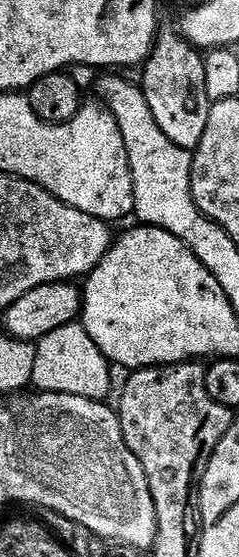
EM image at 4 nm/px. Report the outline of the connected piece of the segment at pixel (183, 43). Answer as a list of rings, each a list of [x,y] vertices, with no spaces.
[[[161,31],[152,48],[152,55],[146,61],[148,73],[144,76],[142,89],[144,100],[150,106],[154,122],[157,122],[162,134],[166,134],[172,144],[188,150],[196,149],[202,142],[206,119],[202,108],[200,112],[192,97],[192,79],[195,76],[197,79],[198,69],[201,67],[199,54],[201,55],[183,35],[175,36],[172,32]]]

